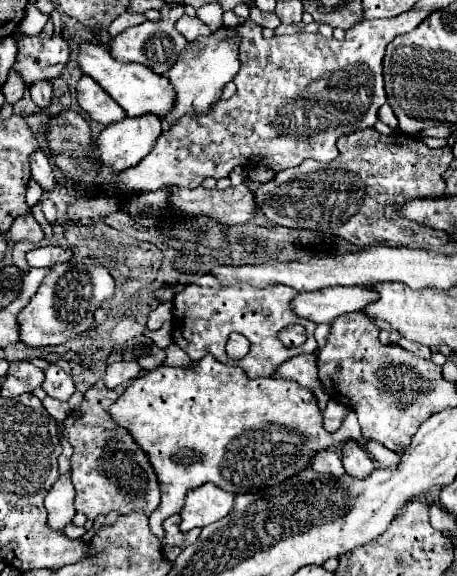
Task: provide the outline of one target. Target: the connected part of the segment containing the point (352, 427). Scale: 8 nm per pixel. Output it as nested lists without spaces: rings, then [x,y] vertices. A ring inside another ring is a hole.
[[[204,356],[186,368],[160,366],[150,370],[144,376],[138,376],[128,390],[110,406],[110,416],[124,428],[128,428],[134,440],[148,452],[156,476],[160,480],[162,502],[156,512],[150,516],[150,532],[158,538],[160,546],[164,546],[164,528],[162,522],[180,512],[184,504],[184,496],[190,488],[212,482],[234,494],[258,492],[260,488],[268,488],[280,484],[304,468],[310,468],[310,458],[326,448],[342,446],[348,440],[356,440],[362,444],[374,460],[382,468],[396,466],[400,456],[378,442],[366,442],[356,420],[356,414],[350,410],[341,427],[336,432],[326,432],[322,424],[322,412],[318,402],[308,388],[300,388],[296,382],[280,380],[280,378],[256,378],[250,380],[242,368],[220,364],[214,356]]]

